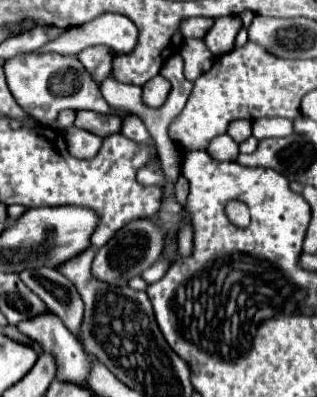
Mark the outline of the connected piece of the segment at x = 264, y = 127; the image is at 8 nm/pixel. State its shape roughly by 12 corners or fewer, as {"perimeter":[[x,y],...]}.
{"perimeter":[[289,119],[253,121],[253,137],[285,137],[291,135]]}

